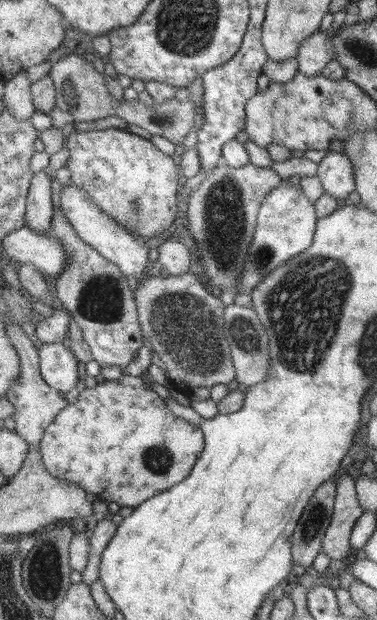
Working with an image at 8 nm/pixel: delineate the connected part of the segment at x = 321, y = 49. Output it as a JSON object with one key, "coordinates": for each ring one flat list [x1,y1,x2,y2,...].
{"coordinates":[[324,32,314,33,303,41,296,58,298,71,312,77,322,72,331,61,326,51,326,41,327,35]]}

